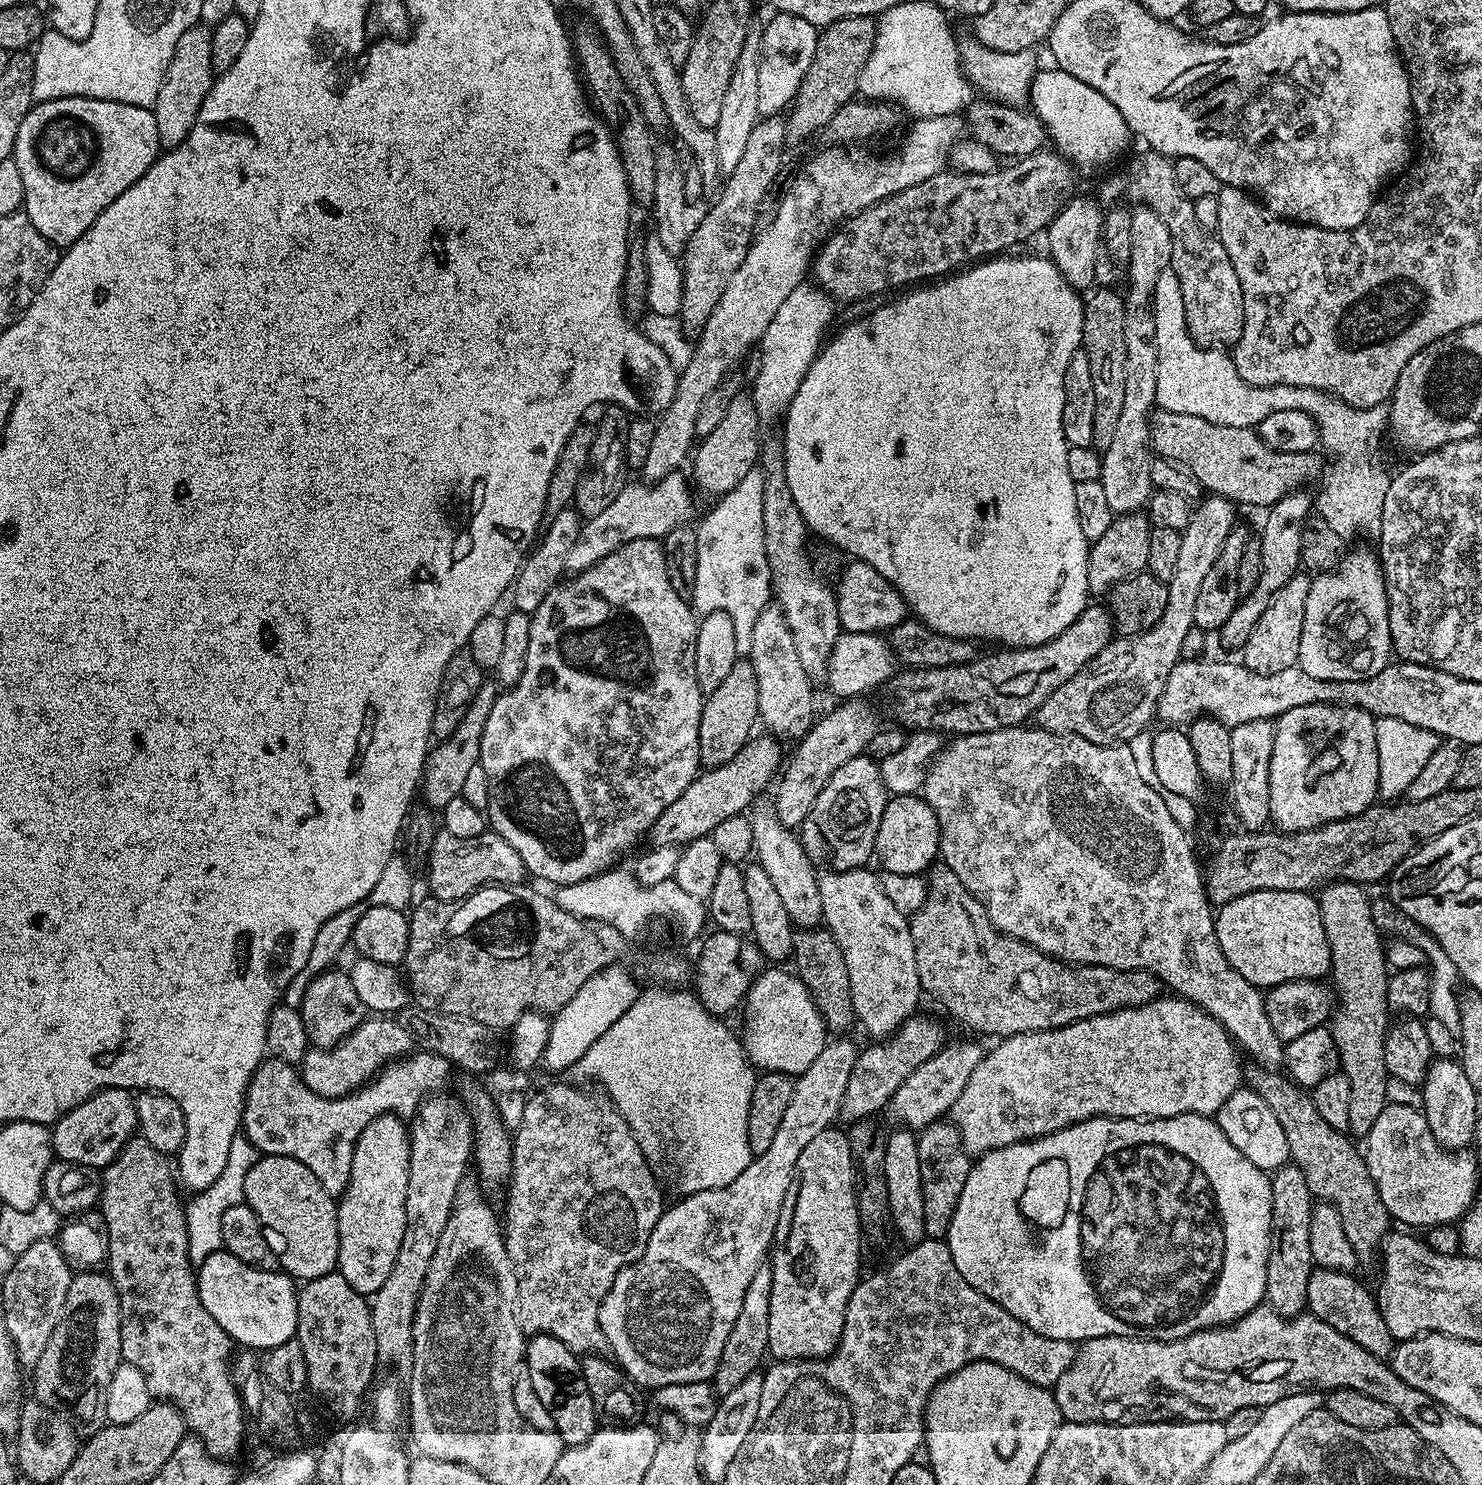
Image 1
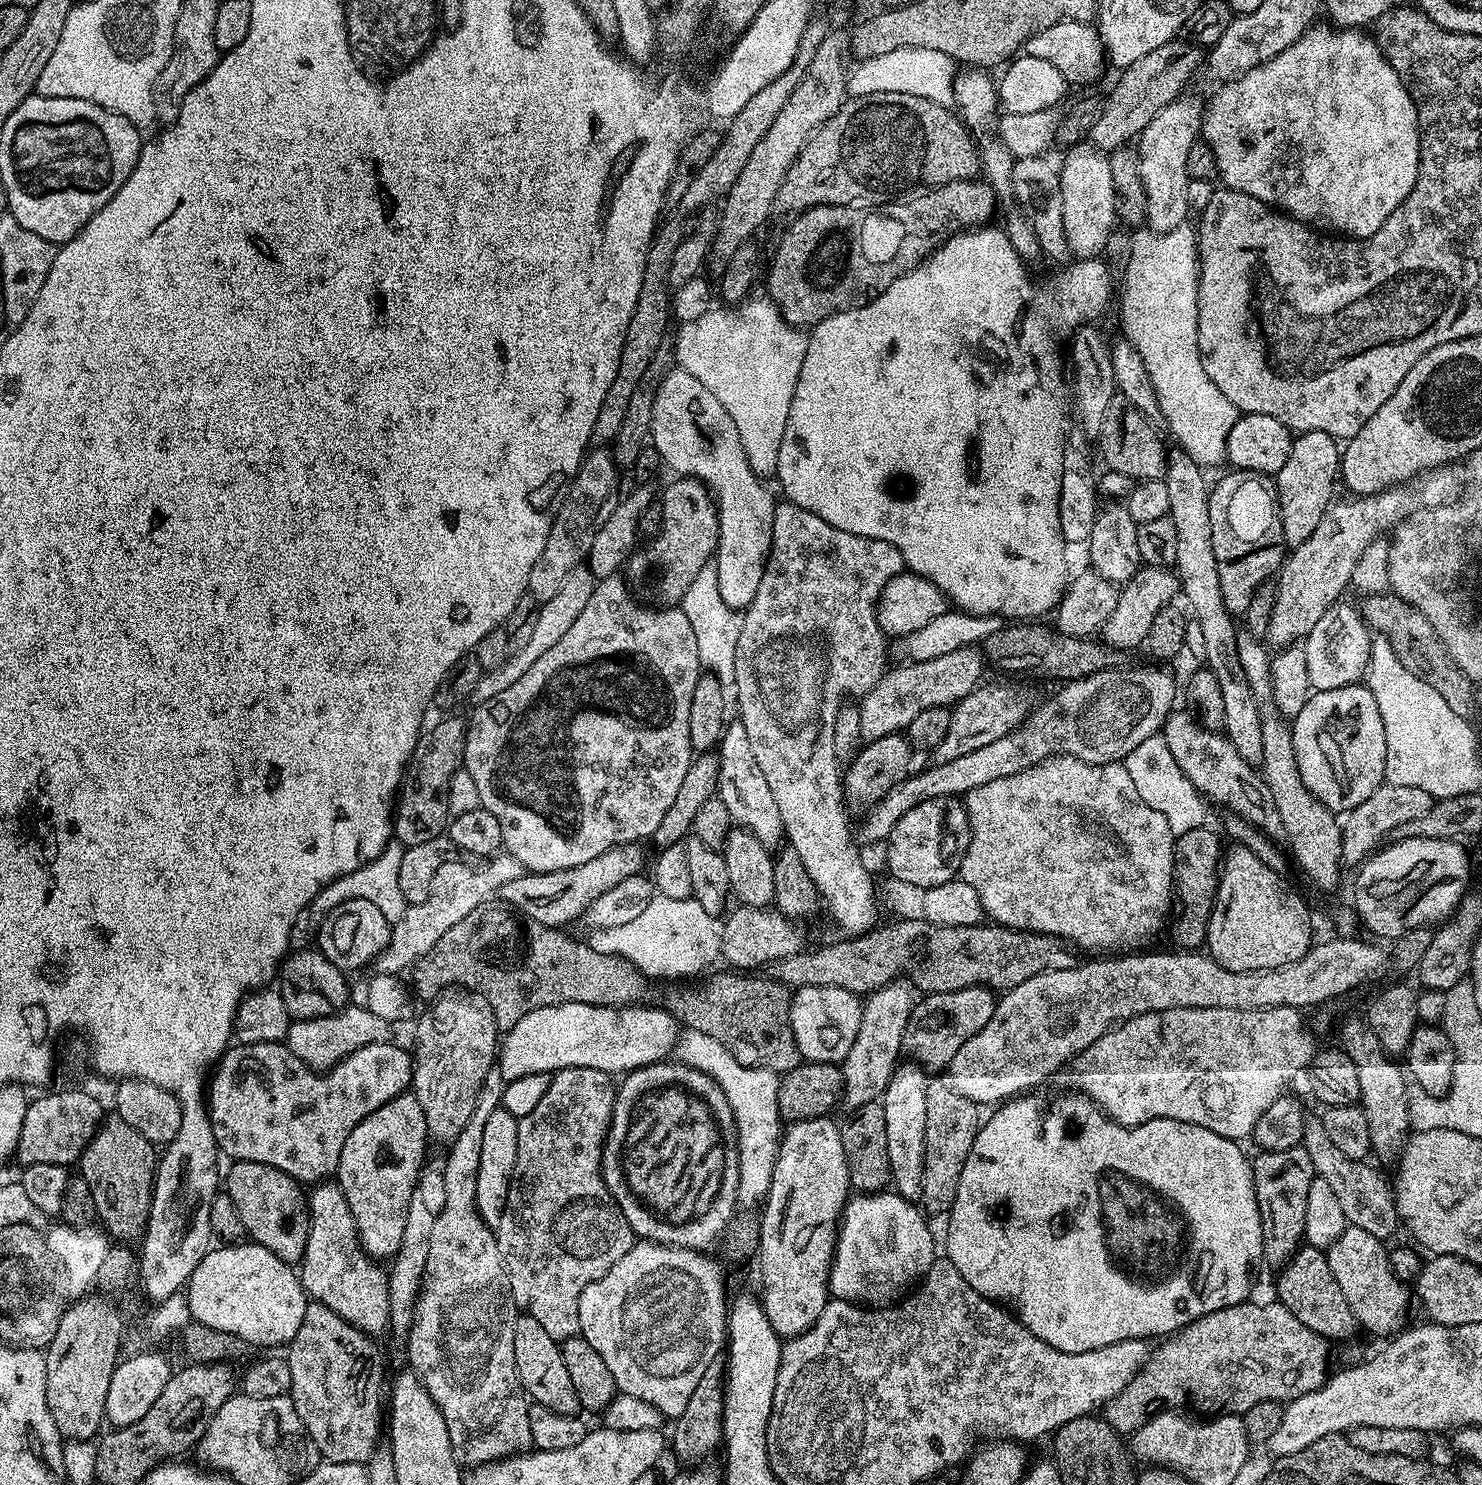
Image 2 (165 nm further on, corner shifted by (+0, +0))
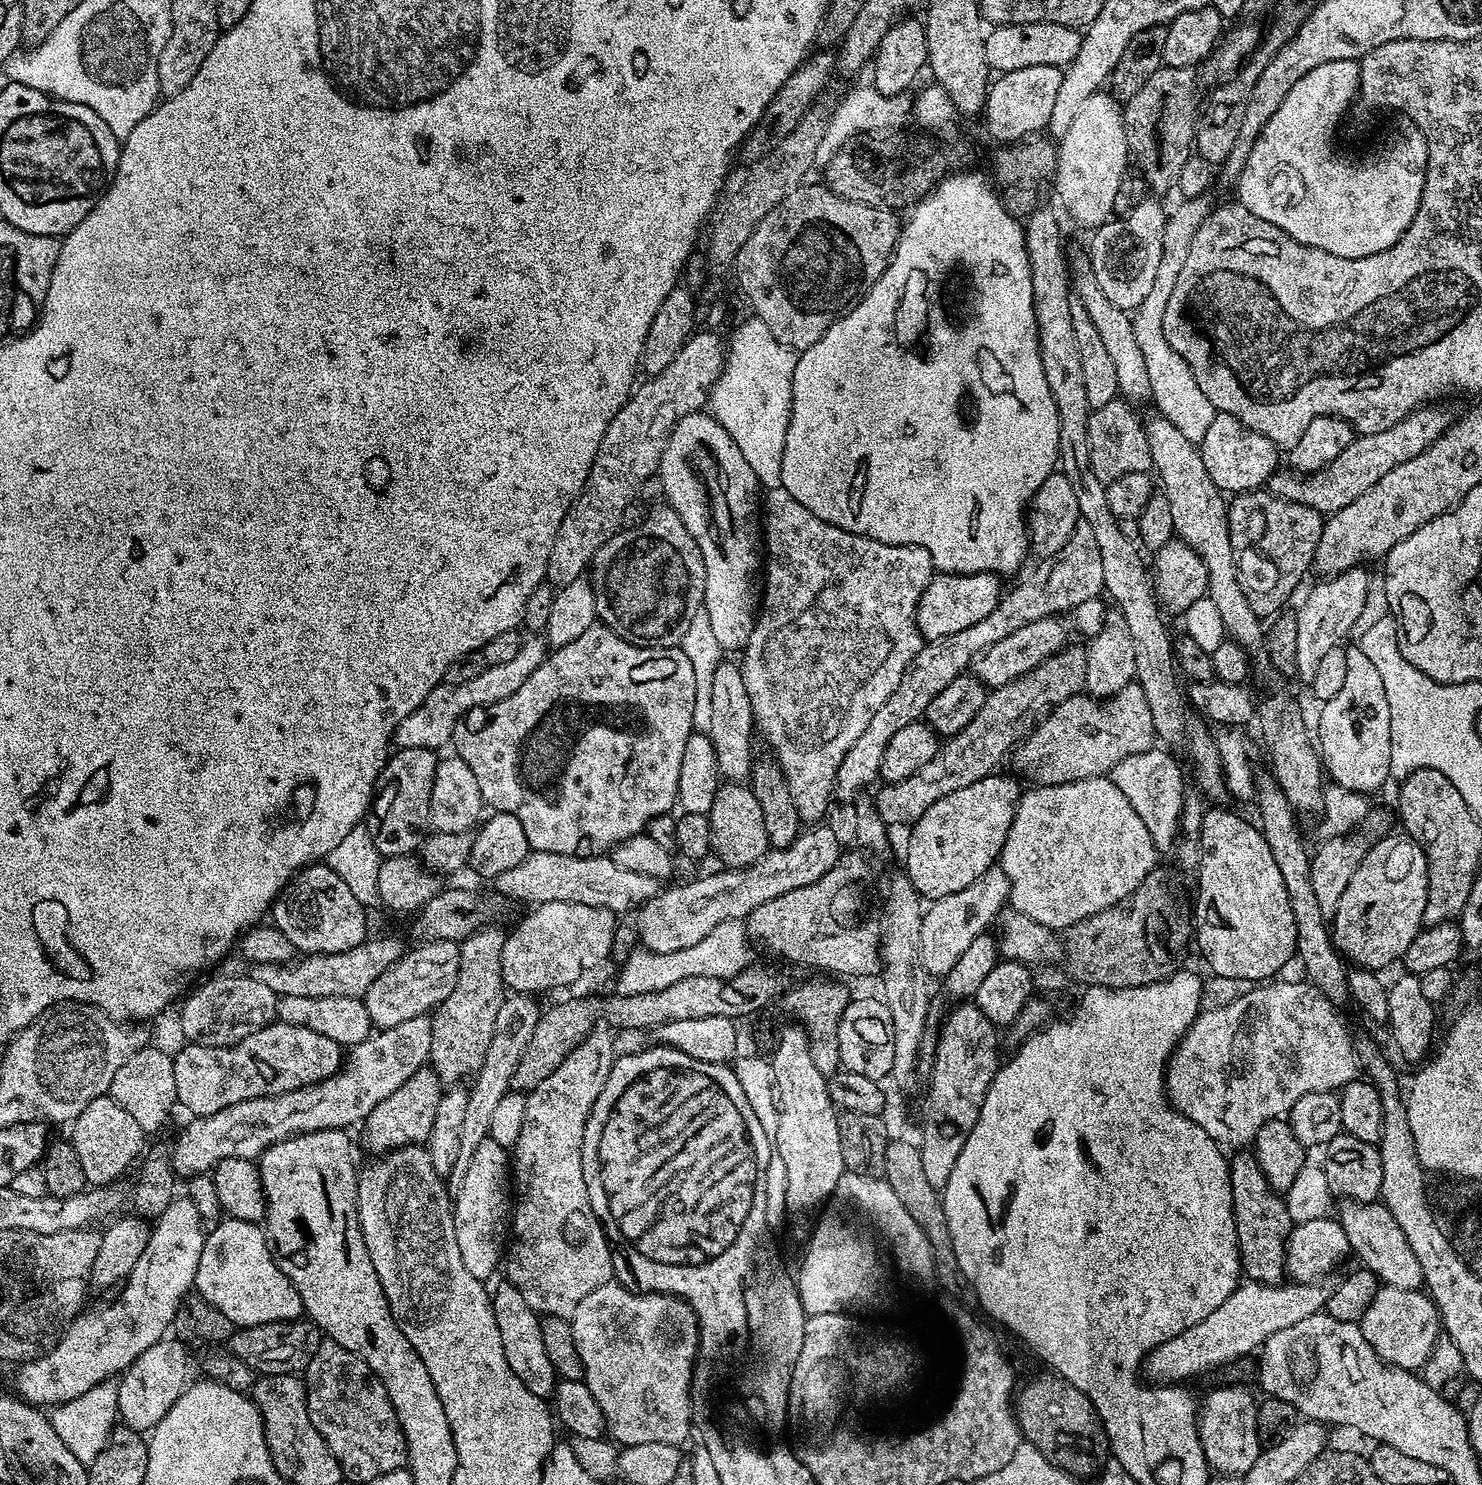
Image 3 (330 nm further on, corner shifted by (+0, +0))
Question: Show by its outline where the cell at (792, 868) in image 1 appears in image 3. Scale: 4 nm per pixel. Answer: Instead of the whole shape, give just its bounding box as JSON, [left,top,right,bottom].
[706,662,754,782]

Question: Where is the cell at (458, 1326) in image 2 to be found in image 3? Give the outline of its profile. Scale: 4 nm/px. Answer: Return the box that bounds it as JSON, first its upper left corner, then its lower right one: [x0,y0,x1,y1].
[454,994,542,1173]

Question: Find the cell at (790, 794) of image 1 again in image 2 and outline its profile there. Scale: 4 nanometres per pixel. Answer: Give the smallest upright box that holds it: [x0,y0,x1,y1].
[859,647,986,742]

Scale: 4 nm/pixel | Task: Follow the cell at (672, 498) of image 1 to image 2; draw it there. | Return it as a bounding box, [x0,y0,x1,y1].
[471,567,594,705]

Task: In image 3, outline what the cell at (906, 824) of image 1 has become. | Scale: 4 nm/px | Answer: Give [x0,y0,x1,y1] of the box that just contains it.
[904,774,1021,901]

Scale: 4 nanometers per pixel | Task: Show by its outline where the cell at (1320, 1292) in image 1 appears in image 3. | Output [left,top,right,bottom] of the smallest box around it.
[1228,1151,1294,1284]

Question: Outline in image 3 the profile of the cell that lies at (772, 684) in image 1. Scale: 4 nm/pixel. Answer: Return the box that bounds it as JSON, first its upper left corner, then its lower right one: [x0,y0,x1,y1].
[739,486,934,826]

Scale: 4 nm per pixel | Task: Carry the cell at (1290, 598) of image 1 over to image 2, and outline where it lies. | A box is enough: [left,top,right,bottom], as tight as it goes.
[1267,466,1461,650]

